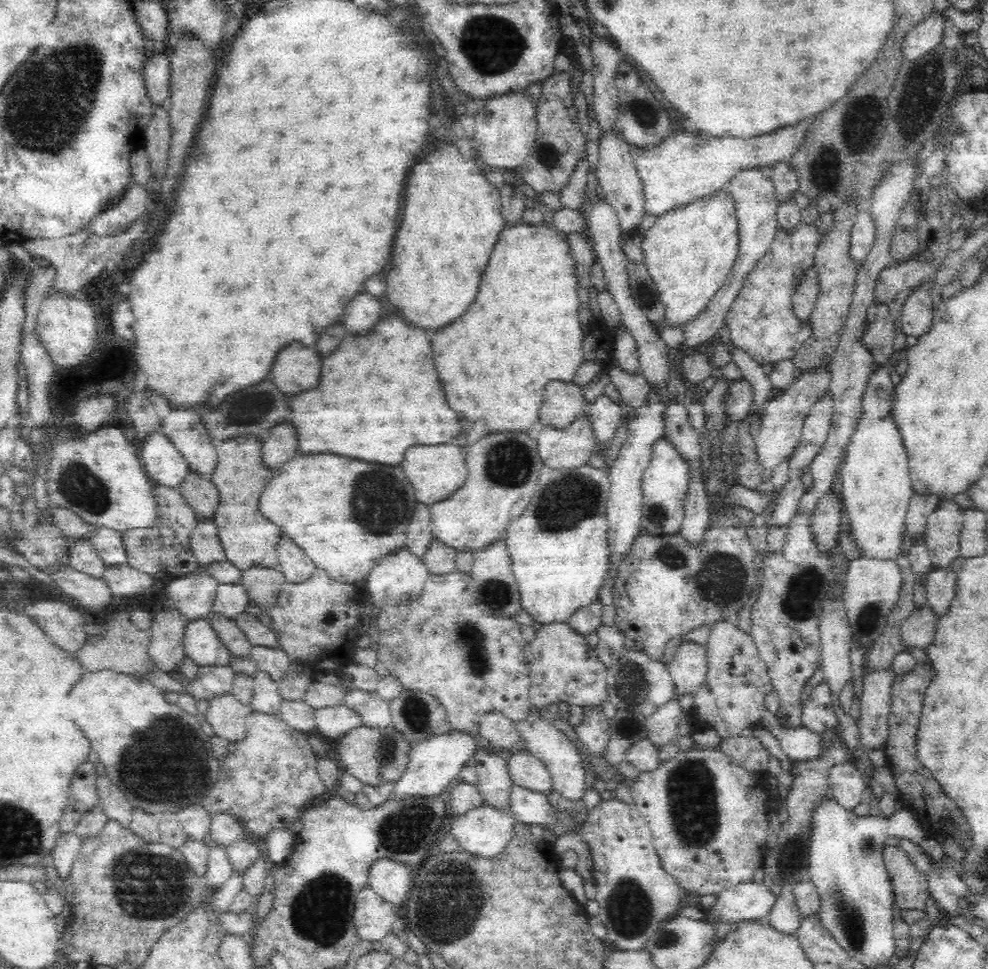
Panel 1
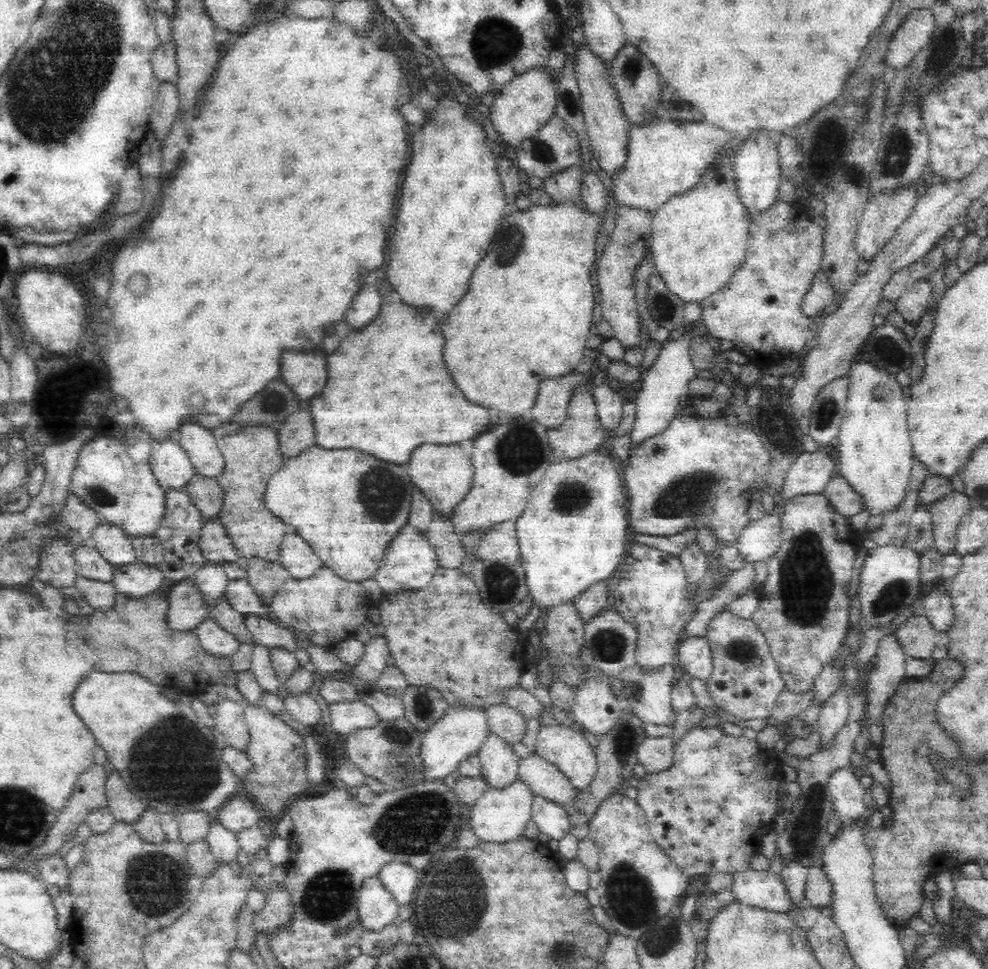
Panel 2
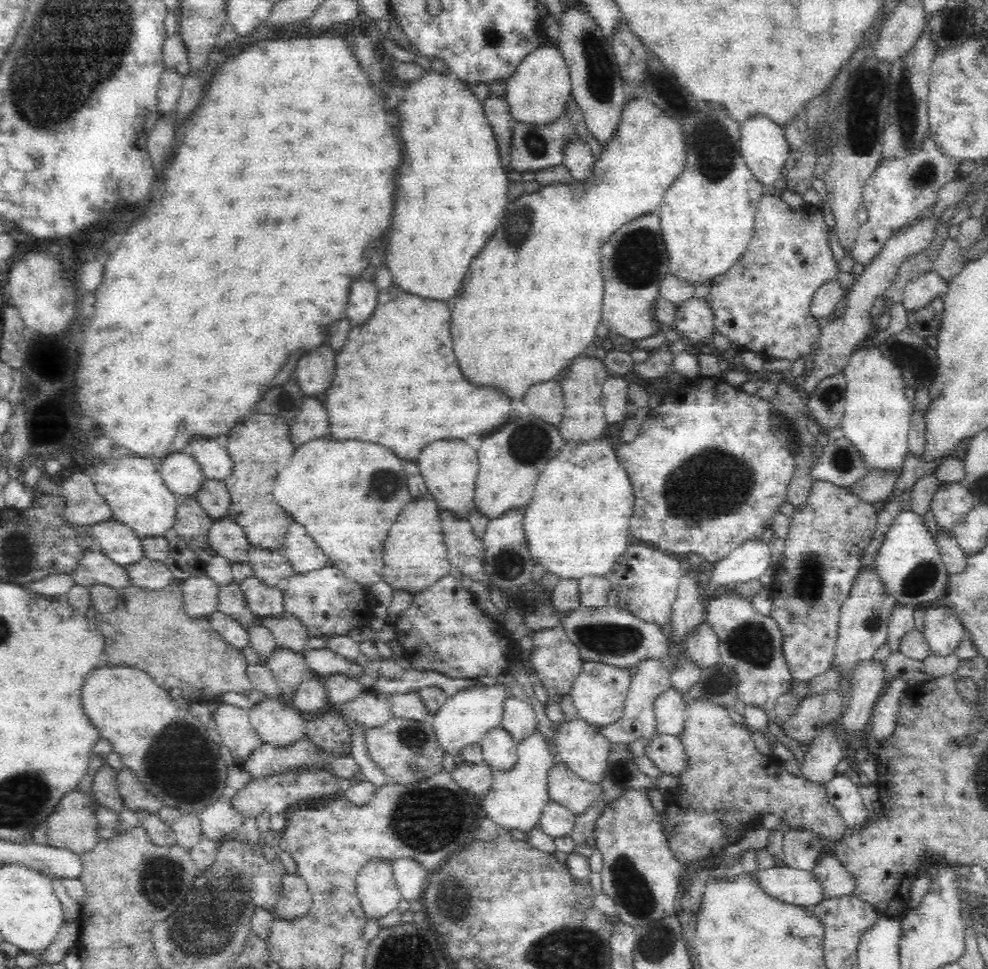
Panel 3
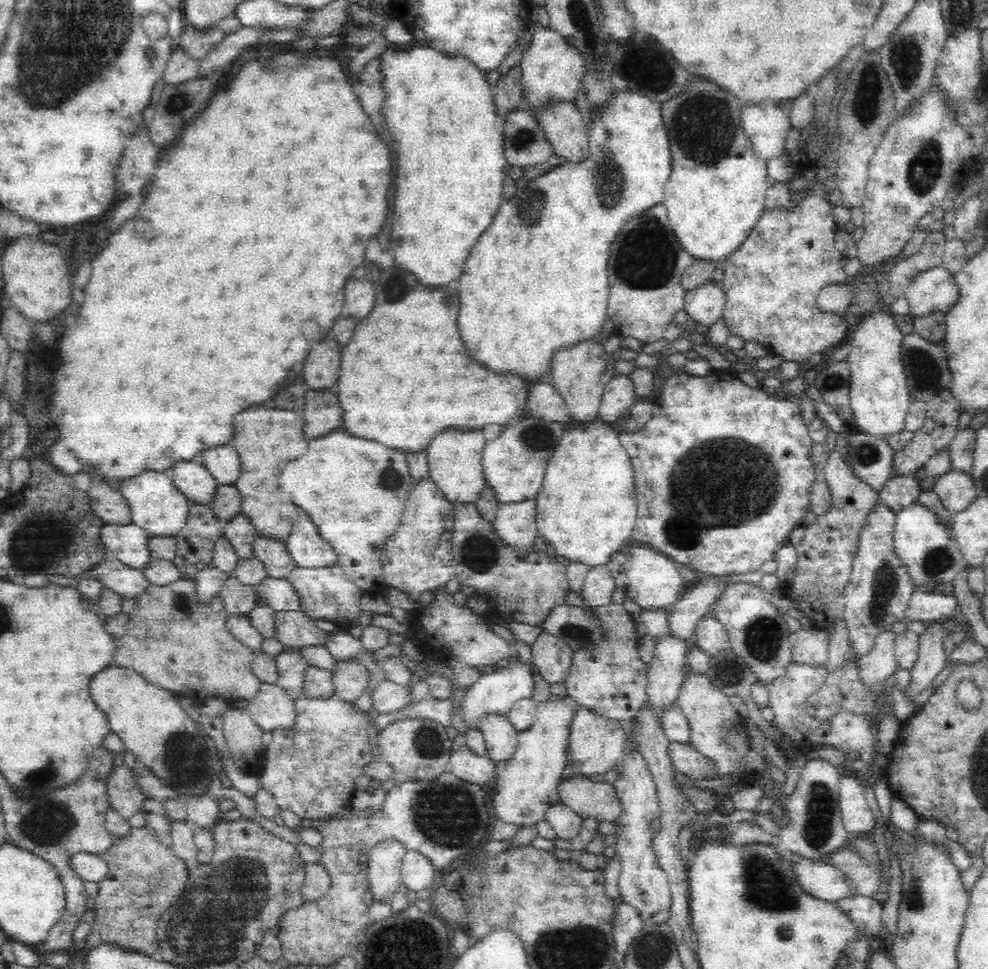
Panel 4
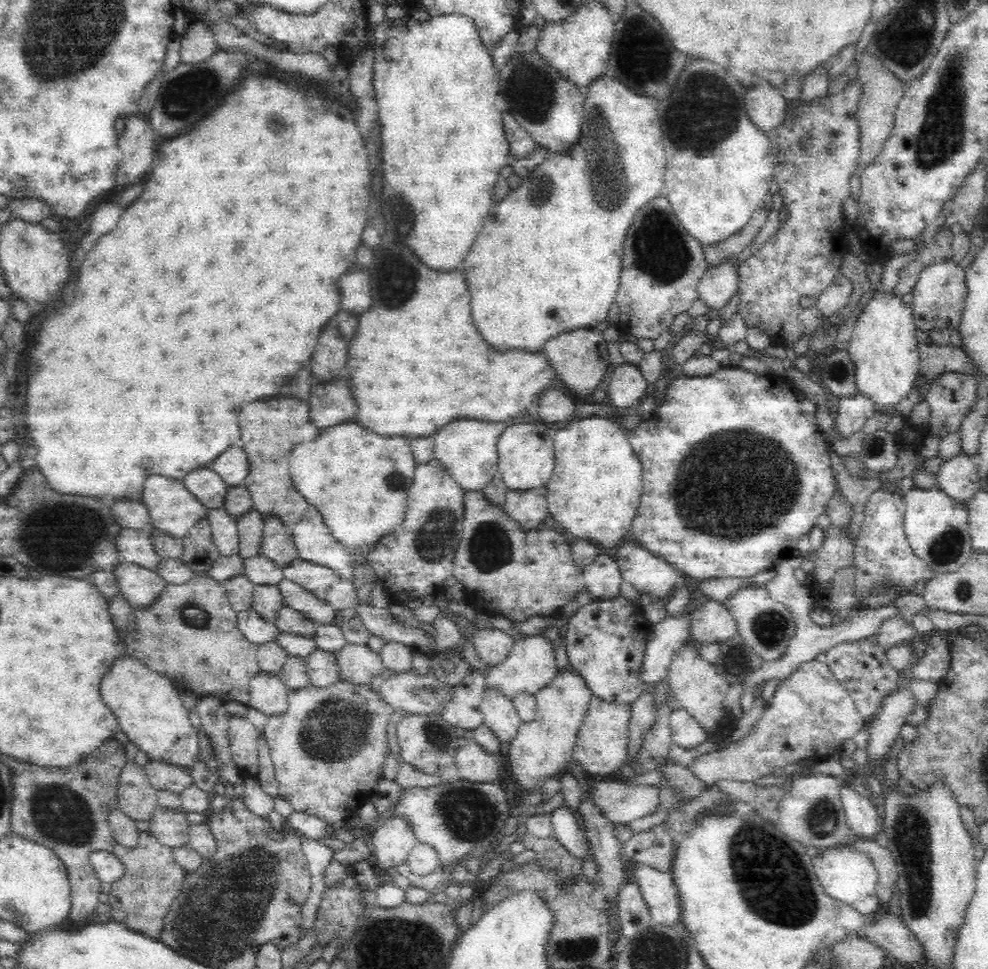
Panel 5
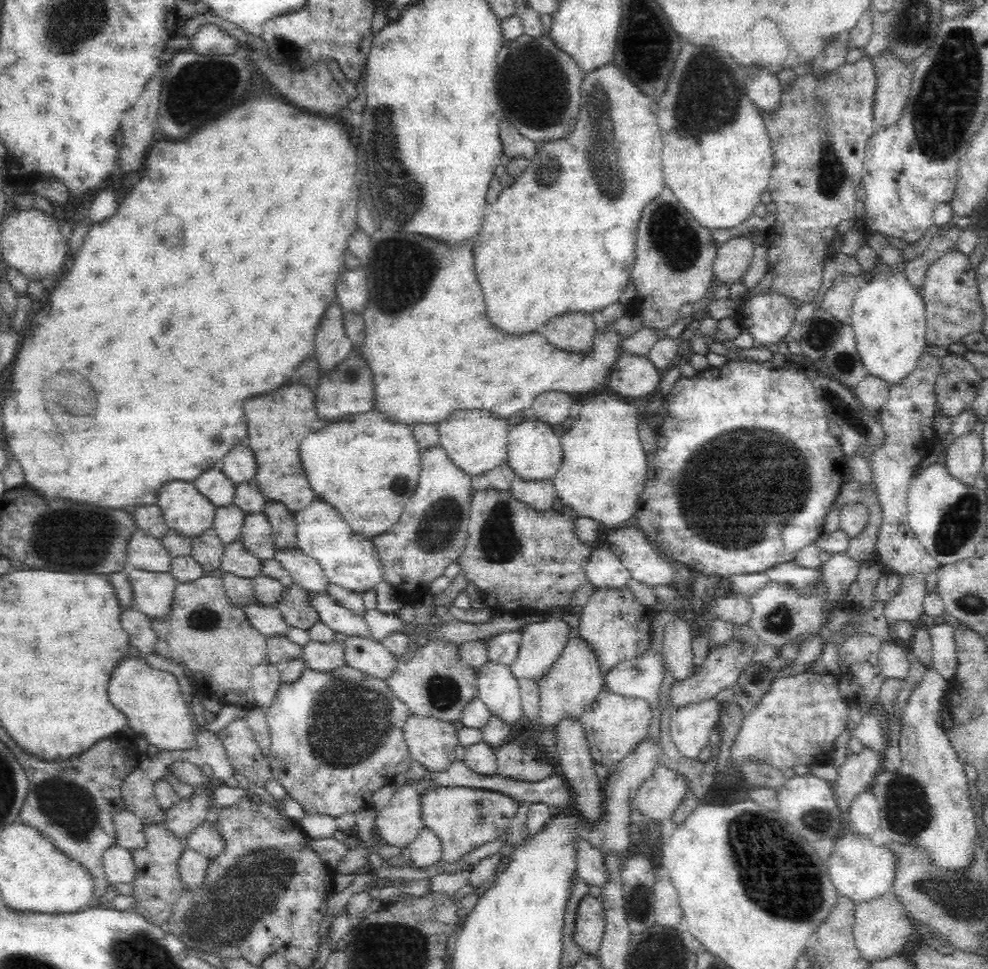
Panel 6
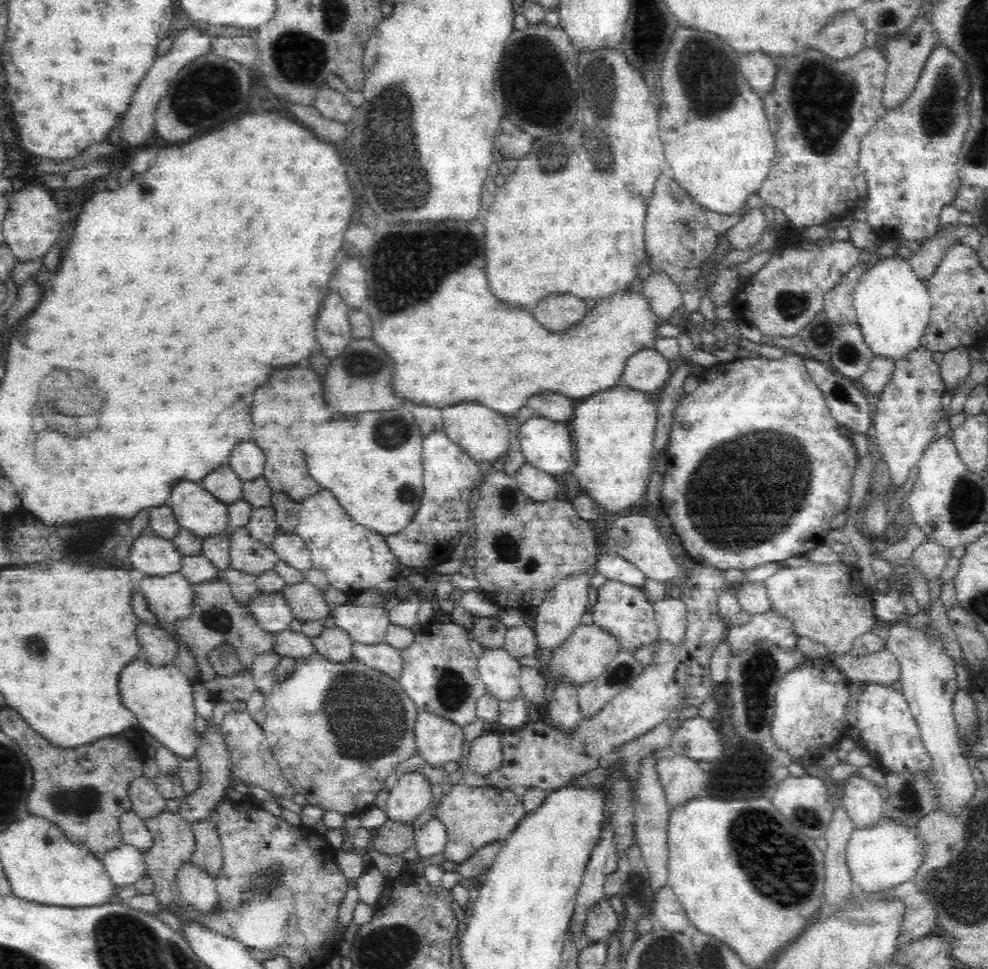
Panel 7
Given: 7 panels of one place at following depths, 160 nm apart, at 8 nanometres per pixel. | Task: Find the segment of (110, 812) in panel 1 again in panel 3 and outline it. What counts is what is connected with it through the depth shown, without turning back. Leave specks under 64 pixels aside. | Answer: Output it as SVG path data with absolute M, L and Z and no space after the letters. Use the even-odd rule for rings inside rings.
M126 767L117 769L114 781L116 781L116 791L120 797L120 810L156 813L161 807L160 800L136 781L136 777L130 773L130 769Z

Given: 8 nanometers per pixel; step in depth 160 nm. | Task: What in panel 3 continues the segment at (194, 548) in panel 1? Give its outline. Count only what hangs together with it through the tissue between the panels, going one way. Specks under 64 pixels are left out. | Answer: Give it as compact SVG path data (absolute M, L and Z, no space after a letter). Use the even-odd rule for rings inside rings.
M225 515L208 528L206 541L214 554L226 559L230 563L246 561L248 543L242 530Z

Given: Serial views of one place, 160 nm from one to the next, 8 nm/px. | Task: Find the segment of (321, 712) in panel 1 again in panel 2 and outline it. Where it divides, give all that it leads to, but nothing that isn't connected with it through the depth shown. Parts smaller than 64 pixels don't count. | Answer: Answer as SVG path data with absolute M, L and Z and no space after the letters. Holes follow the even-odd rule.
M344 701L328 704L330 730L338 735L348 734L357 728L374 726L378 717L362 701Z

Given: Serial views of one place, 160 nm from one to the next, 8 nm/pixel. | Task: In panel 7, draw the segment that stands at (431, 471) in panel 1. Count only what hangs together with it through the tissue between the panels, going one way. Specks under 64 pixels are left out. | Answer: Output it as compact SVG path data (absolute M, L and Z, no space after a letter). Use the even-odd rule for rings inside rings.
M460 403L456 406L446 407L441 411L442 431L454 447L458 447L466 460L480 464L496 462L502 453L509 448L511 438L507 425L507 417L499 412L480 406L476 403Z

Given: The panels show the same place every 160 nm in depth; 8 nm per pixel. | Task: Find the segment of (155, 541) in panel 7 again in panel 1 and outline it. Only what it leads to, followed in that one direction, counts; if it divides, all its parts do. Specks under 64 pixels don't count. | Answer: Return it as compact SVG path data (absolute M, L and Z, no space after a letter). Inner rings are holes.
M110 528L92 529L87 538L93 544L98 556L106 565L117 566L126 562L126 551L120 540L121 533Z

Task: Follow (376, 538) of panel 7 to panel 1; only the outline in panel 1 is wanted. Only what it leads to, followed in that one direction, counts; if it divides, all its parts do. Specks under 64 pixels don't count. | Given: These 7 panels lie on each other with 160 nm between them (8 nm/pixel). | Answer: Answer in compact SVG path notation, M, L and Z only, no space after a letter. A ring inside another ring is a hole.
M282 536L278 540L276 556L278 561L277 570L284 575L286 583L301 583L312 576L312 572L316 569L316 565L306 558L306 554L296 544L286 540L286 536Z

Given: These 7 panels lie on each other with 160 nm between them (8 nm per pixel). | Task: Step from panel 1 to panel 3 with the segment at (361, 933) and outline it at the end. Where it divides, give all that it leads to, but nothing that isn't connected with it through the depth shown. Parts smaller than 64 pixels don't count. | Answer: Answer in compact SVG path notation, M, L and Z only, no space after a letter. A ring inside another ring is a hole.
M370 861L356 877L357 897L367 921L379 921L396 911L400 891L390 873L390 861Z

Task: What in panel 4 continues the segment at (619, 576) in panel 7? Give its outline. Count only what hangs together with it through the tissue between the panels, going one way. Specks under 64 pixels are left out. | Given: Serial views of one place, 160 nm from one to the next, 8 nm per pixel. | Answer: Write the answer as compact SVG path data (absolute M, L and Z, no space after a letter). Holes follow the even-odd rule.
M605 566L588 568L581 592L586 606L594 610L610 606L614 590L614 579Z

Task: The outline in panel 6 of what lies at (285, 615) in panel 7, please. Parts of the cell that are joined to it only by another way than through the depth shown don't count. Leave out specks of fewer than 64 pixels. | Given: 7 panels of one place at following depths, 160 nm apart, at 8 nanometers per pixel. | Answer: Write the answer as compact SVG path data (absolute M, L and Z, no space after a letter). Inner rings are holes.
M255 602L250 603L244 609L246 623L264 638L284 635L287 629L286 623L282 621L282 615L276 608L263 608Z

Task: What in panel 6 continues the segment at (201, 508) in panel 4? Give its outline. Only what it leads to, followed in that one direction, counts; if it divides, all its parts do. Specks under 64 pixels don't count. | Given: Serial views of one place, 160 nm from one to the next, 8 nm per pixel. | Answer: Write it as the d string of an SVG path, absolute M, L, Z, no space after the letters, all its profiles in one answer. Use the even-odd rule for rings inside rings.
M208 528L200 535L190 538L190 540L190 556L202 567L202 570L213 571L218 569L225 546L222 545L222 541L220 541L213 528Z

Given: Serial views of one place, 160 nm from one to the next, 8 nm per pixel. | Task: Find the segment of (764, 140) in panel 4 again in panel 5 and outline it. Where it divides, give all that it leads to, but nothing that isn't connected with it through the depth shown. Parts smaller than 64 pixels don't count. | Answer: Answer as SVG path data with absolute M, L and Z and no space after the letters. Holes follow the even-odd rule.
M770 84L756 86L748 90L744 96L746 117L750 119L754 128L762 133L766 139L788 118L787 102L782 92L776 91Z

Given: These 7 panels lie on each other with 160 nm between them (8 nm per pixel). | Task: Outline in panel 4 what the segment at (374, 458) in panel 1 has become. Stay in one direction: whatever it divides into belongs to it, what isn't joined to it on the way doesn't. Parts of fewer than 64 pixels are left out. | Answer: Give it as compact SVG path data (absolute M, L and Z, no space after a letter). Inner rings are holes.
M394 268L382 270L378 282L373 281L374 310L354 326L354 334L342 348L340 378L336 380L336 396L340 406L340 430L375 440L388 448L418 454L440 432L446 430L482 430L488 424L504 425L525 413L526 384L520 379L496 376L460 352L456 332L458 314L457 282L442 290L420 288L410 275Z

